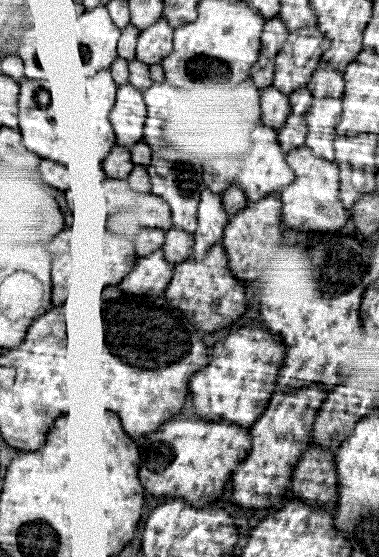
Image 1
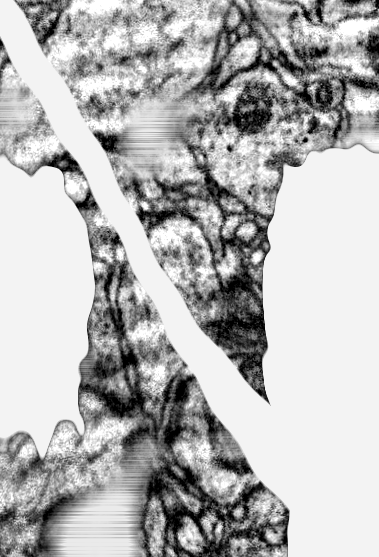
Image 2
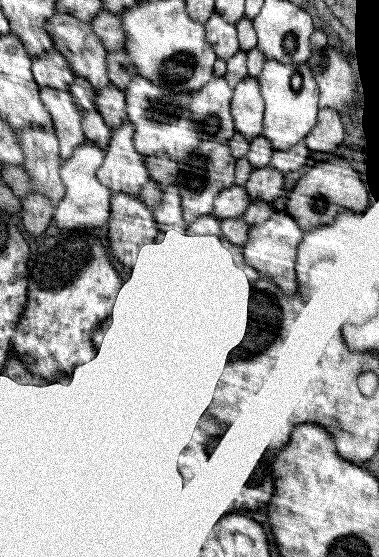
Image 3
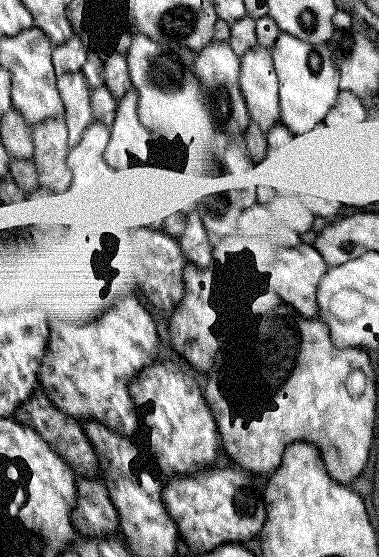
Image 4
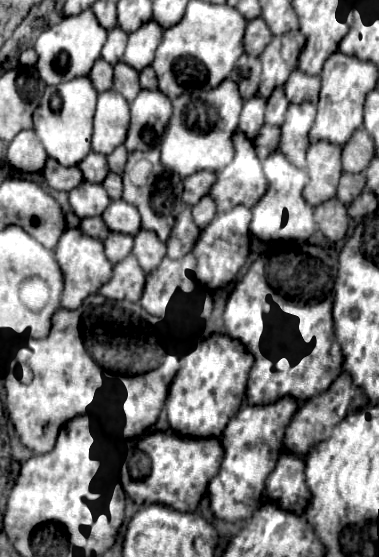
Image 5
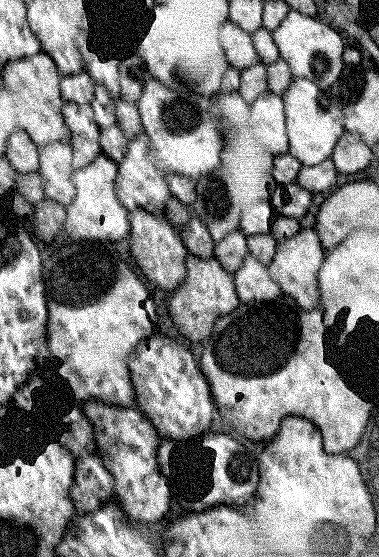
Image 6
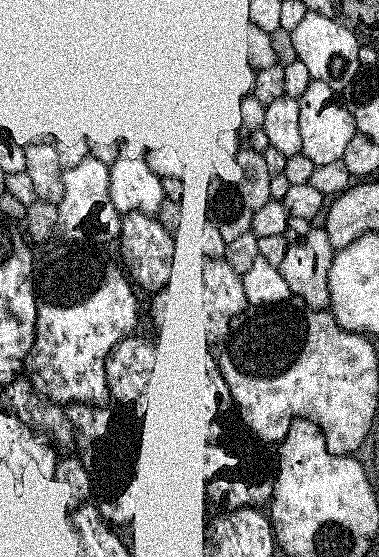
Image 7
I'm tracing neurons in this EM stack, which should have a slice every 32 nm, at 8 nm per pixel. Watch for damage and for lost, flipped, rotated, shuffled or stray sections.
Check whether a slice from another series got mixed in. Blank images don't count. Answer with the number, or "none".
2

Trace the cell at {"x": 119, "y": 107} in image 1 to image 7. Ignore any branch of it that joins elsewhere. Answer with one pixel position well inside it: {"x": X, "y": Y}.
{"x": 282, "y": 118}

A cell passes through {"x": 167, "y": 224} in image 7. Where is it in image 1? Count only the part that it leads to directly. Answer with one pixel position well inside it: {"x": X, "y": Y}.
{"x": 232, "y": 199}

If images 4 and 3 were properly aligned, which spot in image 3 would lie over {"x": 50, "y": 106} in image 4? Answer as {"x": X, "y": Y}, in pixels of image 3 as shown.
{"x": 36, "y": 116}

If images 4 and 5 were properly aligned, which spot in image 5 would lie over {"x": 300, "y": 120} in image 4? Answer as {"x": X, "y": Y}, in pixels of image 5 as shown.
{"x": 72, "y": 152}

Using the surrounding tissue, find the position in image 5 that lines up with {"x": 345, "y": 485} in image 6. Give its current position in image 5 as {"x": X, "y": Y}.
{"x": 33, "y": 485}

